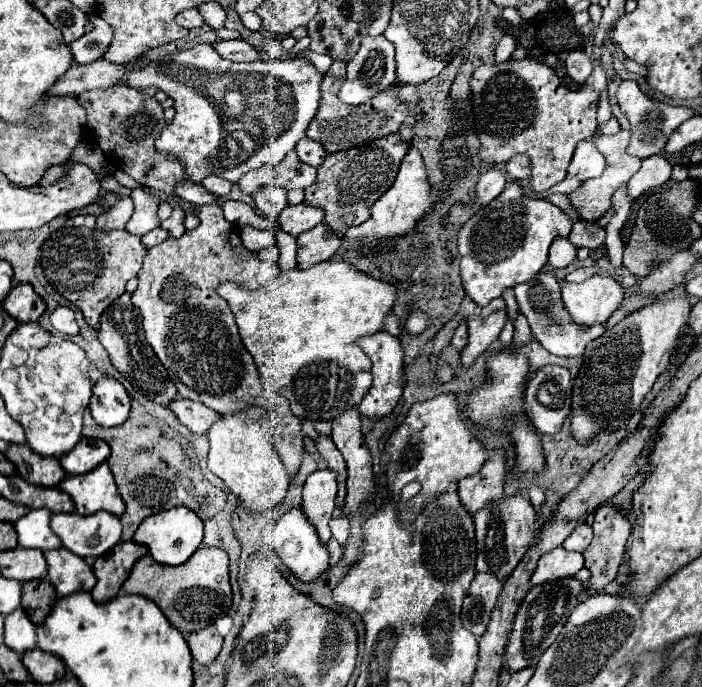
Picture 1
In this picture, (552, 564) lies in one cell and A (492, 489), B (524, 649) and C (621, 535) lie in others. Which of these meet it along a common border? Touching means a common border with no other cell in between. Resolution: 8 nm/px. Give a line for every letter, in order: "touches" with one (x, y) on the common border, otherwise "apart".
A: apart
B: touches (553, 580)
C: touches (584, 559)

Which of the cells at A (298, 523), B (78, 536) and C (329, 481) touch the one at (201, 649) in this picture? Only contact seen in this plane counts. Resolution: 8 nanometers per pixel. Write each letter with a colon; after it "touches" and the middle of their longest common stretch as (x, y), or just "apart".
A: apart
B: apart
C: apart

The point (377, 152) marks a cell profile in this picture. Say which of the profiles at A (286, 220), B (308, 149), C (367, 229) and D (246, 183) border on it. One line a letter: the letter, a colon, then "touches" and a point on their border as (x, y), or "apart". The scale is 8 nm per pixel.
A: touches (317, 207)
B: touches (321, 162)
C: touches (379, 196)
D: touches (314, 181)

